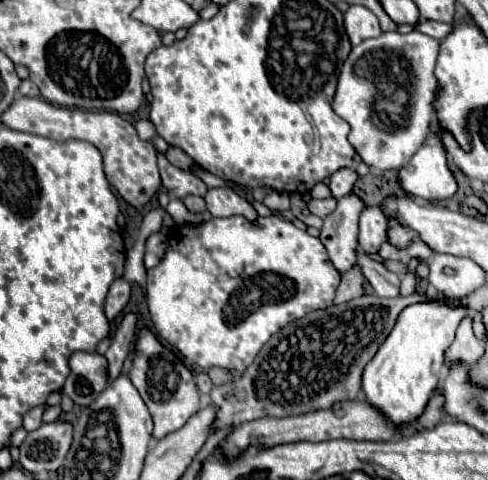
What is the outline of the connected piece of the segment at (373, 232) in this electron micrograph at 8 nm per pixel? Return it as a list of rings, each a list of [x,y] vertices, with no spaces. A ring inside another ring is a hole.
[[[366,206],[360,214],[360,248],[366,252],[378,252],[386,240],[386,216],[378,206]]]

